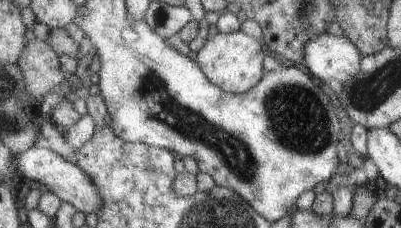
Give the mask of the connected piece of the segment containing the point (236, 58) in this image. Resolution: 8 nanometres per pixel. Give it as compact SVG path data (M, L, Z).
M241 30L226 34L218 32L206 39L203 47L197 52L196 60L203 73L206 73L206 76L221 89L229 93L246 92L254 88L266 74L263 65L265 49L262 42L262 39L247 35Z

